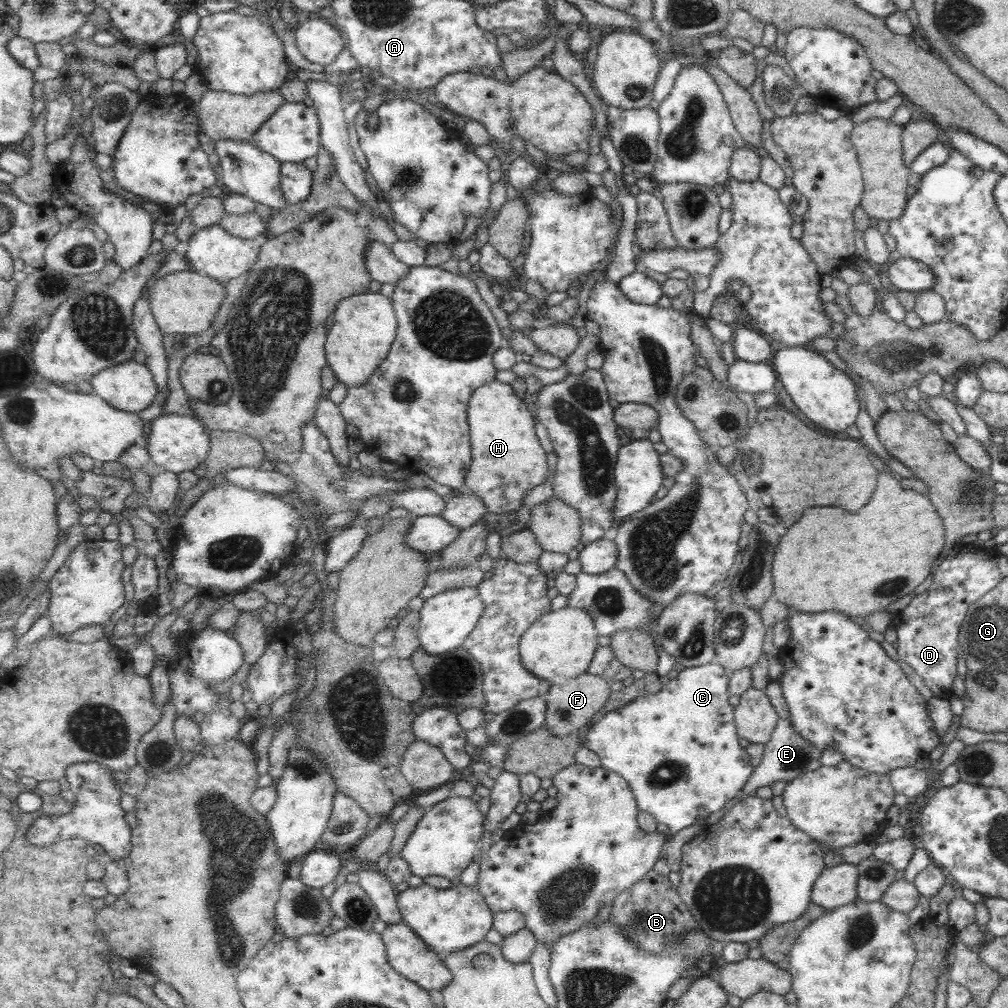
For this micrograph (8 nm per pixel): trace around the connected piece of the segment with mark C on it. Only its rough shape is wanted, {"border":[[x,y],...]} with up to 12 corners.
{"border":[[685,668],[584,745],[673,835],[753,772],[728,674]]}

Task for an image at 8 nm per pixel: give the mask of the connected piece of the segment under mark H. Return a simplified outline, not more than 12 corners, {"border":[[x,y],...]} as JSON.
{"border":[[509,384],[472,395],[463,491],[516,512],[547,480],[535,418]]}

